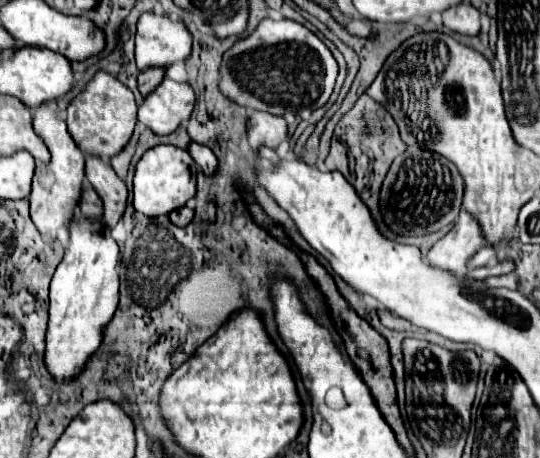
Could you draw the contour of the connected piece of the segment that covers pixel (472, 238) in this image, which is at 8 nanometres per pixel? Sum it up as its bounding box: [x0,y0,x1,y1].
[427,210,485,274]

